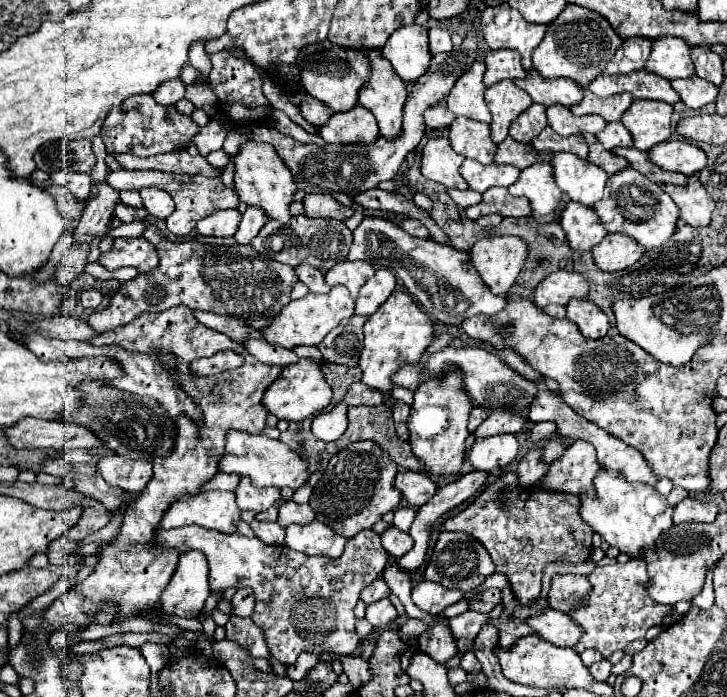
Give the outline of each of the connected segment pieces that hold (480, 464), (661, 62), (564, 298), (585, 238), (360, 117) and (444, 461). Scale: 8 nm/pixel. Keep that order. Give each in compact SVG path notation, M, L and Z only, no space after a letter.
M492 435L474 441L468 451L468 461L476 471L494 471L506 467L518 453L518 439L514 435Z
M662 37L654 41L646 69L666 79L680 79L694 75L694 63L690 59L690 45L678 37Z
M556 271L550 273L536 289L534 289L534 303L542 309L550 303L566 305L572 297L586 299L588 295L588 281L574 273L574 271Z
M570 201L562 211L560 225L570 241L570 247L576 251L590 251L608 233L600 225L600 219L592 207L586 207L574 201Z
M362 105L350 111L334 113L322 127L320 135L326 143L372 143L380 137L376 117Z
M446 373L442 379L432 379L420 385L414 393L412 411L408 417L410 429L410 445L418 461L426 467L426 471L434 477L442 475L458 475L466 455L466 439L468 431L468 413L472 403L462 389L460 373Z

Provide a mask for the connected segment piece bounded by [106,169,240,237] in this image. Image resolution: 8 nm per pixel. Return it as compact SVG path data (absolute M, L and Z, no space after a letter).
M112 171L108 173L108 185L122 191L122 189L144 189L144 187L158 187L162 191L166 191L174 203L176 209L174 213L166 219L166 227L170 233L178 235L178 237L186 237L194 231L196 223L202 217L208 217L210 213L216 213L220 209L234 209L240 199L238 195L234 195L234 191L230 187L226 187L222 183L220 177L202 177L202 175L174 175L174 173L164 173L164 171Z

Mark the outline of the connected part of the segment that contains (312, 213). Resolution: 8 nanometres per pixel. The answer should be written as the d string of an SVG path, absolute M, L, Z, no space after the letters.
M316 193L316 195L306 195L306 199L302 201L304 209L306 209L306 217L330 217L330 219L338 219L338 221L346 221L348 217L354 215L352 207L346 207L342 203L338 203L334 197L324 195L324 193Z

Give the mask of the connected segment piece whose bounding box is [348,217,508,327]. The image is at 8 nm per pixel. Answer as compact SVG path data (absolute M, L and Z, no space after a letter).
M364 217L364 221L354 231L348 259L362 259L376 269L390 269L406 287L406 291L428 313L428 317L450 327L460 327L464 319L478 313L496 315L508 305L506 297L490 293L490 289L482 285L478 273L474 273L474 269L466 265L466 251L458 251L450 245L442 245L430 239L412 237L402 227L386 219Z

